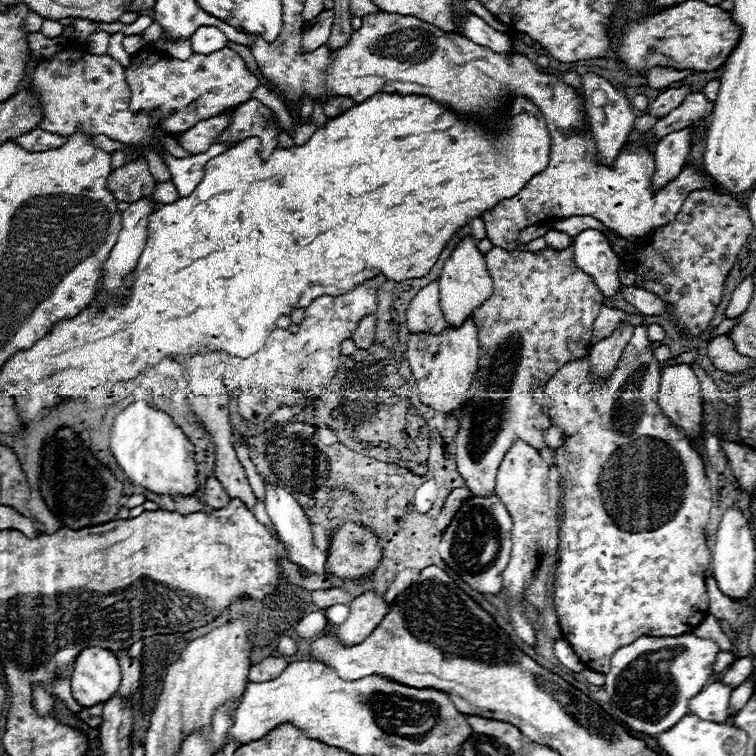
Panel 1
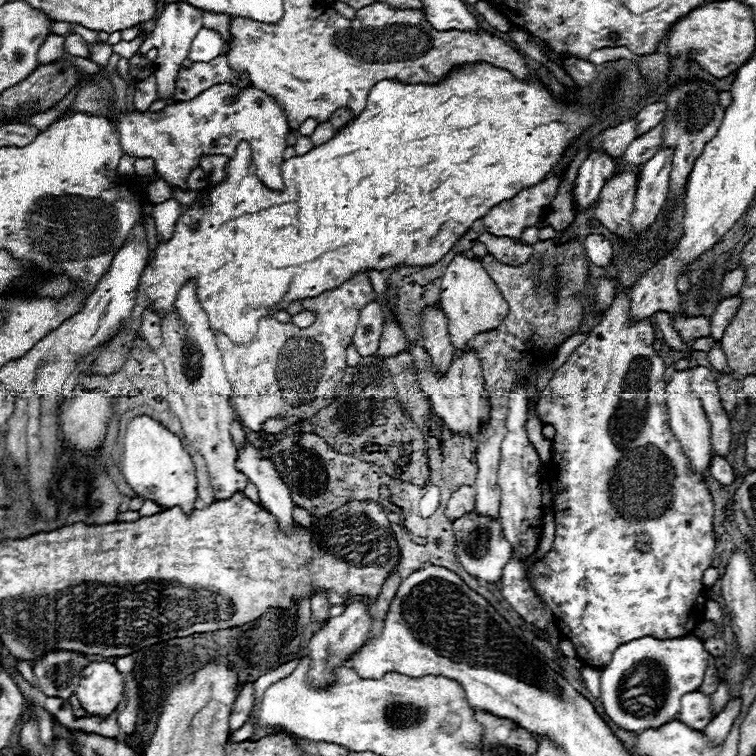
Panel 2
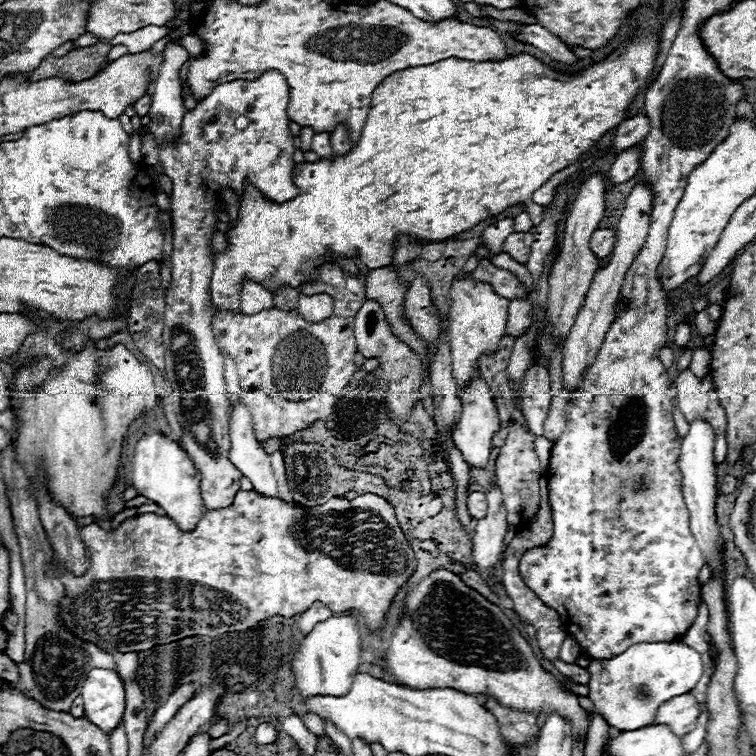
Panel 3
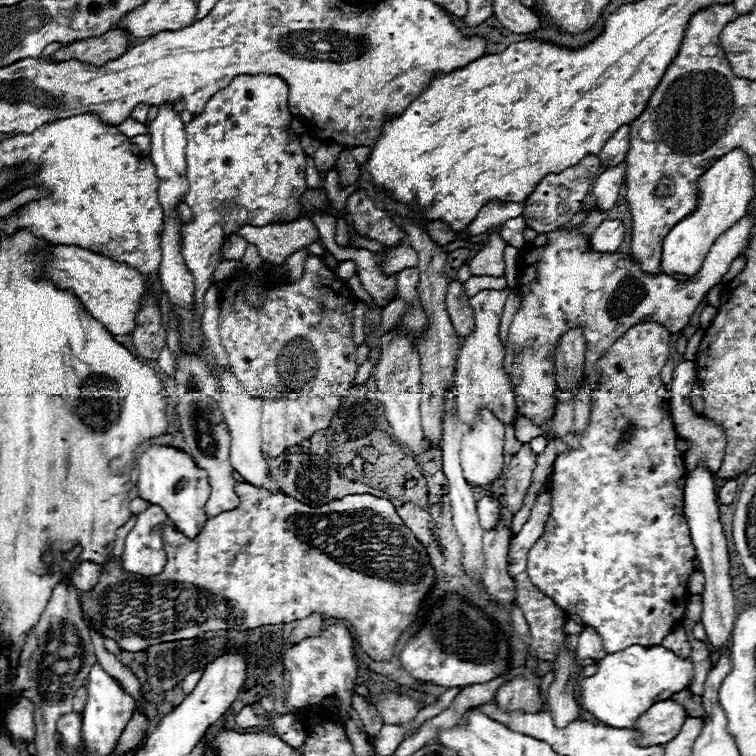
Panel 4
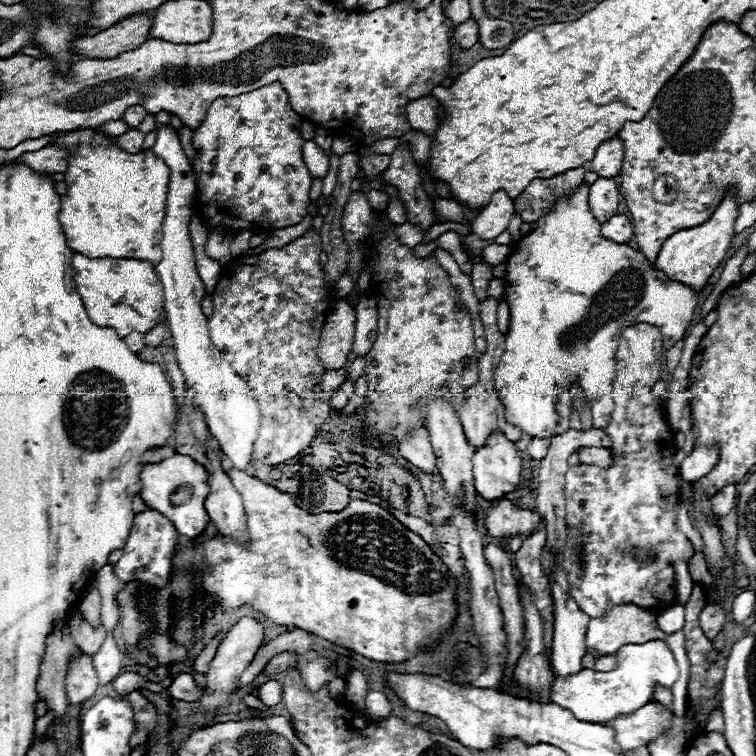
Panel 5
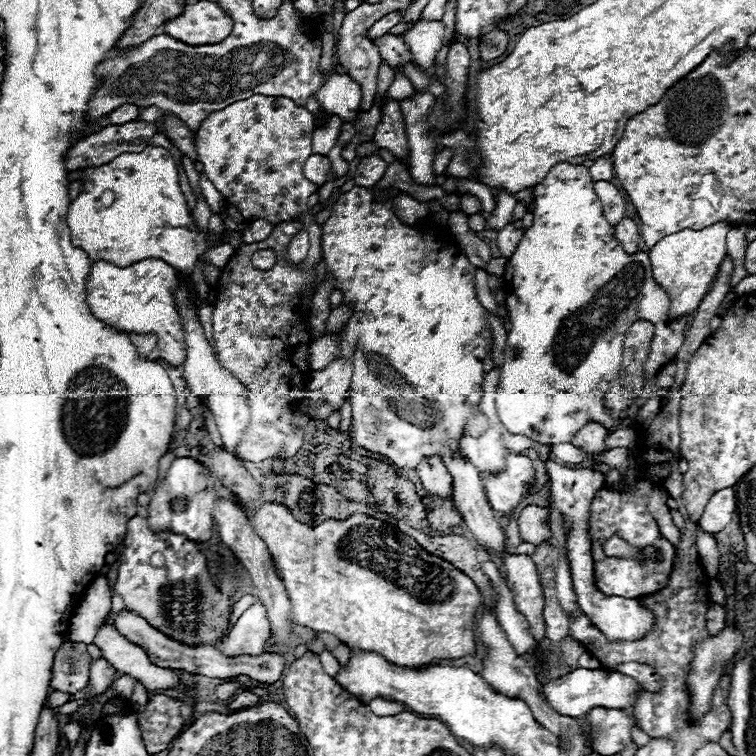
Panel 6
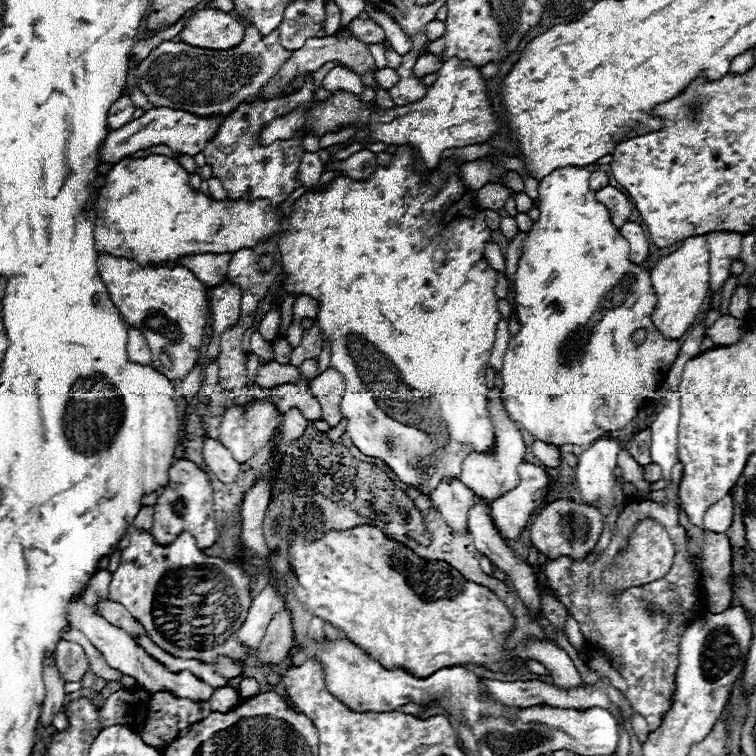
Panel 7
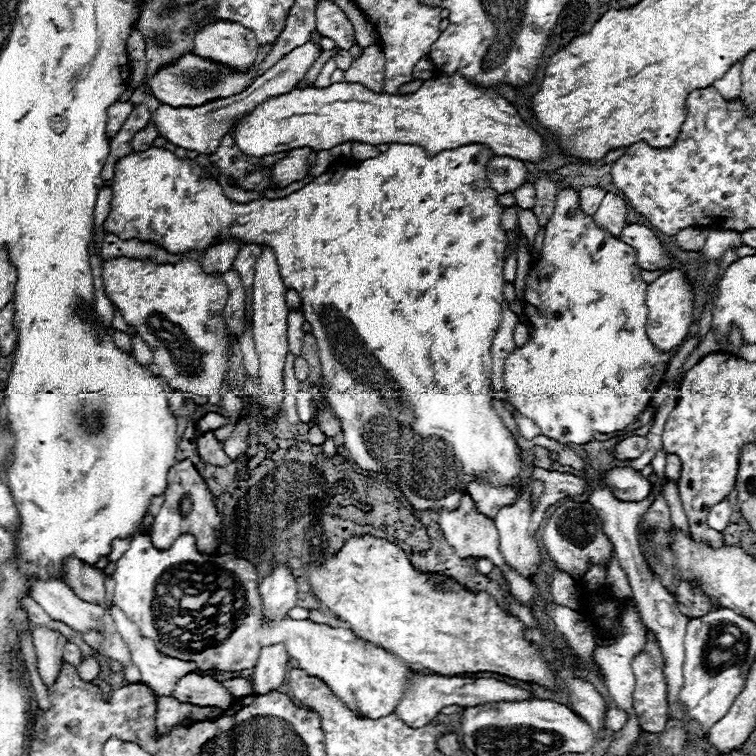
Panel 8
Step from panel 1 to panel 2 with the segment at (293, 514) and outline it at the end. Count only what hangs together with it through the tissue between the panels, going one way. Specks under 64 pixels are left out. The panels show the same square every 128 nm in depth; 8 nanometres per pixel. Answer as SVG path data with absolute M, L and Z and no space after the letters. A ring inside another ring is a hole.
M246 444L238 450L236 468L248 476L248 480L258 488L262 506L278 520L280 528L290 534L294 526L294 502L290 498L288 486L282 482L274 464L270 460L260 460L256 448Z

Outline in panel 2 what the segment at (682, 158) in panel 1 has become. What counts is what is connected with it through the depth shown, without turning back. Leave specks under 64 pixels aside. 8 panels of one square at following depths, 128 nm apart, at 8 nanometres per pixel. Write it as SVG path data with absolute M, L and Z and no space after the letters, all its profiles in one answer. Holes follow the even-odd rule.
M660 148L642 166L634 202L634 214L632 214L632 226L636 230L648 228L660 214L670 192L672 158L674 158L674 148Z

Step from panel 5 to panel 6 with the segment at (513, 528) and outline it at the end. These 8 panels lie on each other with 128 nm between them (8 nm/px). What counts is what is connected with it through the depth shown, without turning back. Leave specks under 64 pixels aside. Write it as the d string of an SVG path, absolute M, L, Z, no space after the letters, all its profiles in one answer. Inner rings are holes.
M526 506L520 516L518 516L518 532L524 542L530 544L540 544L542 540L548 540L550 534L544 532L544 522L546 522L546 508L540 506Z

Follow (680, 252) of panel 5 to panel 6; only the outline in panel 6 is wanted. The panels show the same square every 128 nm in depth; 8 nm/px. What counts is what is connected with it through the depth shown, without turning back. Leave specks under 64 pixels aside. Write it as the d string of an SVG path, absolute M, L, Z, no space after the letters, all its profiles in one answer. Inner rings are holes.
M716 222L698 232L676 232L662 238L648 254L652 262L654 280L672 296L672 316L688 316L702 302L714 276L726 258L726 234L730 230L728 222Z

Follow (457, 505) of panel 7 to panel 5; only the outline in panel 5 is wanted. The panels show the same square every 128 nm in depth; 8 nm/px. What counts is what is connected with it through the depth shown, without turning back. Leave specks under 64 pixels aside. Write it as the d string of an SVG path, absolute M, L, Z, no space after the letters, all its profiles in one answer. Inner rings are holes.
M416 428L410 438L400 442L398 450L408 462L418 466L422 472L426 474L436 472L436 458L428 440L428 432L424 428Z

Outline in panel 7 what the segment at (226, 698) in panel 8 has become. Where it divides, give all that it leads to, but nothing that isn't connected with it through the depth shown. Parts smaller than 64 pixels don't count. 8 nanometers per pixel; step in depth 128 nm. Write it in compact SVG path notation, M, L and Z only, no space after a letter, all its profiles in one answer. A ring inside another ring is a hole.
M82 598L72 600L68 604L68 624L72 628L78 628L104 656L106 664L126 676L132 676L138 680L140 688L148 694L156 694L160 690L168 690L170 694L180 694L180 698L192 698L192 700L208 700L214 692L212 686L204 684L202 680L198 680L194 674L190 672L170 672L164 664L160 664L158 660L154 660L150 654L146 654L130 634L126 634L124 630L120 630L118 626L112 626L110 622L106 622L102 616L92 614L92 610L88 606L84 606Z

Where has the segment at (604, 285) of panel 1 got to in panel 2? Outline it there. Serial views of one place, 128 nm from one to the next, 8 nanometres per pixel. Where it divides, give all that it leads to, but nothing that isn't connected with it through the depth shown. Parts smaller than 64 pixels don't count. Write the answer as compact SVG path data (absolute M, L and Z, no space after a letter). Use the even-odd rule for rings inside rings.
M590 234L584 238L584 250L586 256L590 258L590 262L598 268L606 268L612 264L614 258L614 250L612 250L612 242L602 236L602 234Z

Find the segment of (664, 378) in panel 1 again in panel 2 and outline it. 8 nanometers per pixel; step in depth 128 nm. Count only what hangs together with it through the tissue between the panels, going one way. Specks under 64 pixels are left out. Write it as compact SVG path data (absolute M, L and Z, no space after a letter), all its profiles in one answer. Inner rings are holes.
M682 370L682 372L674 372L664 388L666 392L666 408L668 408L668 424L672 428L672 432L676 434L676 438L680 440L680 446L684 450L684 454L690 458L692 466L696 472L700 472L702 476L706 476L708 464L710 464L710 456L712 456L712 442L710 442L710 422L704 414L702 402L698 398L692 396L690 392L690 370Z

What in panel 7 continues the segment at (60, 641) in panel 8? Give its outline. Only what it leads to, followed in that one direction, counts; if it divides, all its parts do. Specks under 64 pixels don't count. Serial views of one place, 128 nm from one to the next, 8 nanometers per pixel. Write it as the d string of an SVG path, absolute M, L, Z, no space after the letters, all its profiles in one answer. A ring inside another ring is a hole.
M54 658L46 664L44 670L44 684L46 684L46 696L42 702L42 712L40 712L40 724L44 728L52 726L52 720L58 712L62 712L64 702L66 702L66 692L64 692L64 680L58 676L58 670L54 666Z

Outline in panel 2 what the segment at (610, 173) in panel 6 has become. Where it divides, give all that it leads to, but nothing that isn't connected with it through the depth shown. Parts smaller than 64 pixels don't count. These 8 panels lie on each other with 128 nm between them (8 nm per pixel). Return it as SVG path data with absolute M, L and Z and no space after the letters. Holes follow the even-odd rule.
M654 102L654 104L648 104L646 108L642 108L636 116L638 132L646 134L652 126L656 126L664 118L664 112L666 112L666 102Z

